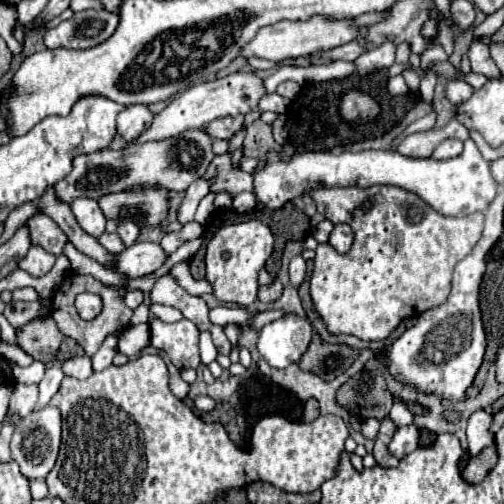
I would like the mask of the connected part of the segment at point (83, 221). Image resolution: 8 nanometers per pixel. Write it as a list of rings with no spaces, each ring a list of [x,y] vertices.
[[[77,198],[71,204],[71,210],[79,222],[79,226],[91,234],[91,236],[101,236],[105,232],[105,216],[93,198]]]

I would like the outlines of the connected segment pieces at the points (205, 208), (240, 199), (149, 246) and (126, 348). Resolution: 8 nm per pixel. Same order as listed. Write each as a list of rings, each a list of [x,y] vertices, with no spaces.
[[[207,194],[203,200],[201,200],[201,204],[199,204],[199,208],[197,208],[197,212],[195,212],[195,220],[199,222],[199,224],[207,224],[207,220],[211,218],[211,214],[213,214],[213,200],[215,200],[215,194]]]
[[[241,192],[239,196],[233,198],[233,210],[237,210],[239,214],[245,214],[245,212],[251,212],[255,208],[255,196],[251,192]]]
[[[139,242],[117,254],[117,272],[125,278],[139,278],[155,272],[167,262],[169,254],[153,242]]]
[[[149,324],[129,326],[119,336],[119,352],[125,356],[137,356],[147,346],[149,346]]]

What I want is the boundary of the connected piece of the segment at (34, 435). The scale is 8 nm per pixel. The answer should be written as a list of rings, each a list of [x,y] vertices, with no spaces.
[[[47,406],[39,412],[31,412],[29,416],[23,418],[21,426],[17,426],[11,438],[11,456],[19,464],[21,474],[25,478],[29,480],[45,478],[55,466],[59,444],[61,444],[61,414],[59,414],[59,408]]]

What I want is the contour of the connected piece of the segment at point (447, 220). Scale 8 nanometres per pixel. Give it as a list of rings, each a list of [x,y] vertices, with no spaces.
[[[371,186],[371,188],[317,188],[309,192],[317,210],[333,224],[345,222],[353,228],[355,240],[347,254],[315,256],[311,274],[311,298],[329,334],[351,334],[359,340],[385,340],[405,318],[419,316],[421,312],[443,304],[449,298],[453,268],[463,260],[483,232],[483,214],[469,216],[443,216],[435,212],[417,194],[397,186]]]

